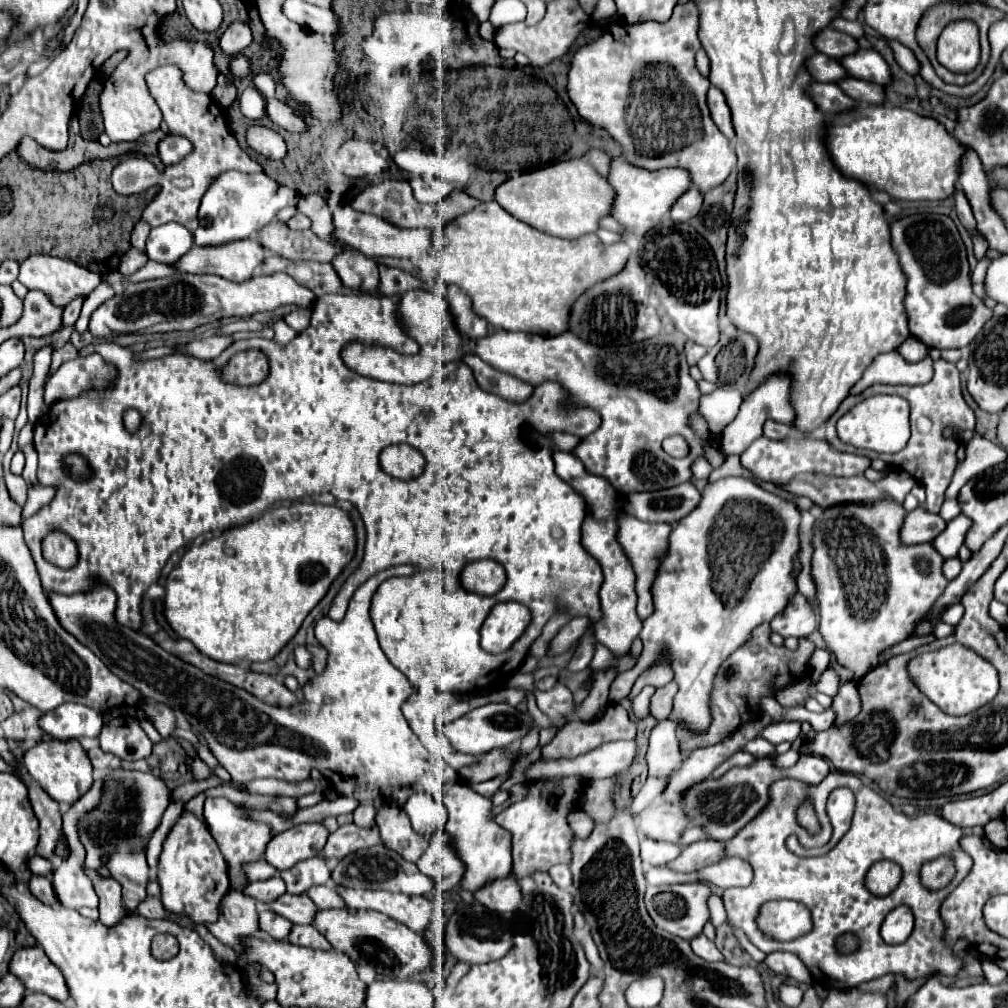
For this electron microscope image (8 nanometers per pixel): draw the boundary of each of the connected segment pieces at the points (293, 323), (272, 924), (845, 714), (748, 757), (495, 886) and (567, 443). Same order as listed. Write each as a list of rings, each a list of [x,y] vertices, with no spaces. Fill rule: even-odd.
[[[297,308],[293,312],[289,312],[285,316],[285,322],[295,330],[295,332],[301,332],[309,326],[309,320],[311,320],[311,308]]]
[[[271,910],[261,912],[261,930],[265,934],[269,934],[273,940],[287,940],[291,928],[293,928],[293,924],[287,918],[283,918]]]
[[[847,682],[839,688],[839,694],[833,698],[831,704],[835,712],[835,724],[841,726],[841,722],[851,722],[859,714],[859,692],[853,682]]]
[[[737,752],[735,756],[731,756],[727,762],[723,762],[719,768],[713,770],[713,778],[721,778],[727,770],[731,770],[733,766],[749,766],[755,762],[755,756],[749,752]]]
[[[499,878],[477,890],[475,898],[491,912],[519,912],[523,894],[513,878]]]
[[[561,432],[551,434],[551,440],[555,442],[555,446],[557,446],[559,450],[565,450],[565,452],[571,452],[571,450],[575,450],[575,448],[581,444],[581,438],[579,438],[579,436],[561,434]]]

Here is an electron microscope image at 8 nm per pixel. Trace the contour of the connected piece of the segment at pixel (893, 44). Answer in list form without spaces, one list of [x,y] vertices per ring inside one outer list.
[[[889,40],[889,46],[893,50],[896,62],[903,70],[911,75],[919,73],[920,65],[914,53],[896,40]]]

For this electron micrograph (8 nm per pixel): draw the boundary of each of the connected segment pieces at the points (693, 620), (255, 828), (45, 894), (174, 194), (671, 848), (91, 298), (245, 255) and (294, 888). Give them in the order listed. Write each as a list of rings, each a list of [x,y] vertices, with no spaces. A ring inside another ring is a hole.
[[[729,476],[709,482],[703,490],[703,500],[699,502],[697,510],[681,518],[677,528],[673,528],[669,534],[669,550],[661,558],[651,586],[655,612],[643,622],[643,630],[639,634],[643,640],[643,652],[631,670],[621,672],[613,680],[609,700],[623,700],[639,674],[667,656],[675,674],[675,682],[679,684],[669,720],[677,724],[677,730],[689,726],[693,734],[701,734],[711,724],[711,688],[719,666],[737,648],[751,640],[751,634],[759,624],[771,622],[771,618],[781,614],[789,600],[797,594],[793,556],[799,552],[799,524],[801,510],[795,502],[767,492],[747,478]]]
[[[207,796],[204,802],[204,818],[208,824],[211,834],[215,836],[219,850],[225,856],[225,862],[229,866],[229,878],[233,884],[243,884],[243,872],[241,872],[241,864],[243,862],[257,862],[261,860],[261,850],[265,850],[271,830],[265,824],[259,822],[251,822],[245,812],[241,808],[237,808],[235,804],[230,802],[227,798],[221,796]]]
[[[31,876],[29,878],[29,890],[35,898],[39,898],[41,902],[45,902],[47,906],[55,906],[55,892],[53,892],[53,886],[51,886],[51,880],[47,876]]]
[[[173,64],[159,66],[147,74],[147,86],[155,102],[159,104],[163,112],[163,120],[169,126],[171,134],[181,134],[193,142],[193,152],[183,158],[181,162],[173,166],[165,166],[163,174],[159,176],[159,194],[147,204],[143,218],[151,226],[161,226],[167,222],[177,222],[185,226],[189,232],[195,232],[199,226],[198,209],[203,194],[205,194],[209,184],[215,179],[217,174],[225,170],[239,170],[239,172],[261,172],[263,168],[249,158],[245,150],[241,150],[235,136],[231,134],[225,114],[215,100],[209,94],[201,94],[185,86],[183,82],[183,72],[181,68]],[[221,138],[232,140],[230,142],[221,142]]]
[[[653,838],[641,840],[641,858],[647,866],[663,866],[671,860],[675,860],[681,854],[681,848],[671,842],[659,842]]]
[[[101,282],[93,292],[85,299],[80,316],[75,324],[75,329],[79,333],[83,333],[88,328],[91,314],[96,310],[102,303],[112,298],[115,292],[111,286],[106,282]]]
[[[247,238],[247,240],[233,240],[221,246],[193,246],[185,256],[181,256],[173,268],[177,272],[189,272],[189,274],[217,274],[221,278],[233,280],[233,282],[243,282],[249,280],[257,266],[261,266],[263,258],[265,258],[265,250],[263,246],[255,240],[255,238]]]
[[[309,858],[309,862],[299,862],[293,870],[281,872],[289,894],[305,894],[311,886],[329,882],[329,866],[323,858]]]

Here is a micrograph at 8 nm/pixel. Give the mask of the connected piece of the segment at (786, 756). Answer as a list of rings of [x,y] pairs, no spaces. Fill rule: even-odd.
[[[791,748],[782,755],[775,754],[774,764],[778,767],[790,767],[798,761],[799,756],[799,752]]]

